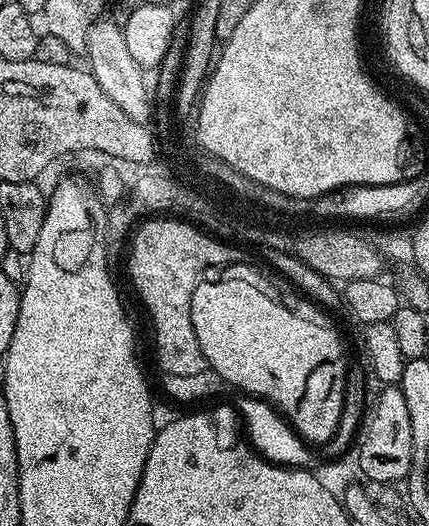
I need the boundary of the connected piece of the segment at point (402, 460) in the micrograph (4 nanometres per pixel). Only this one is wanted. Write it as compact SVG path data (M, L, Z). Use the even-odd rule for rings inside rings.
M382 386L378 397L369 401L363 411L362 423L356 437L356 457L363 477L378 484L390 484L393 480L405 481L412 466L412 418L408 414L408 402L404 402L401 387Z

